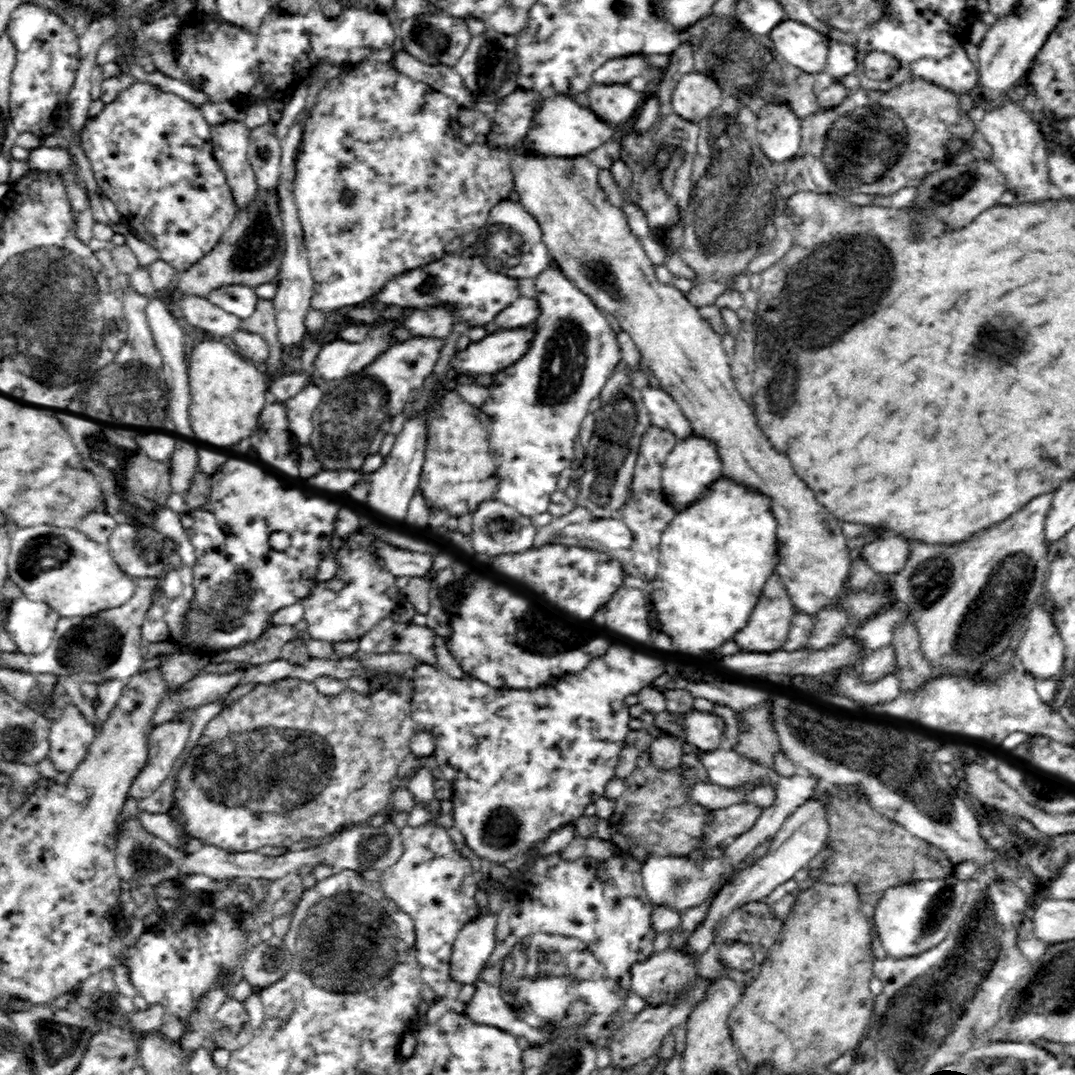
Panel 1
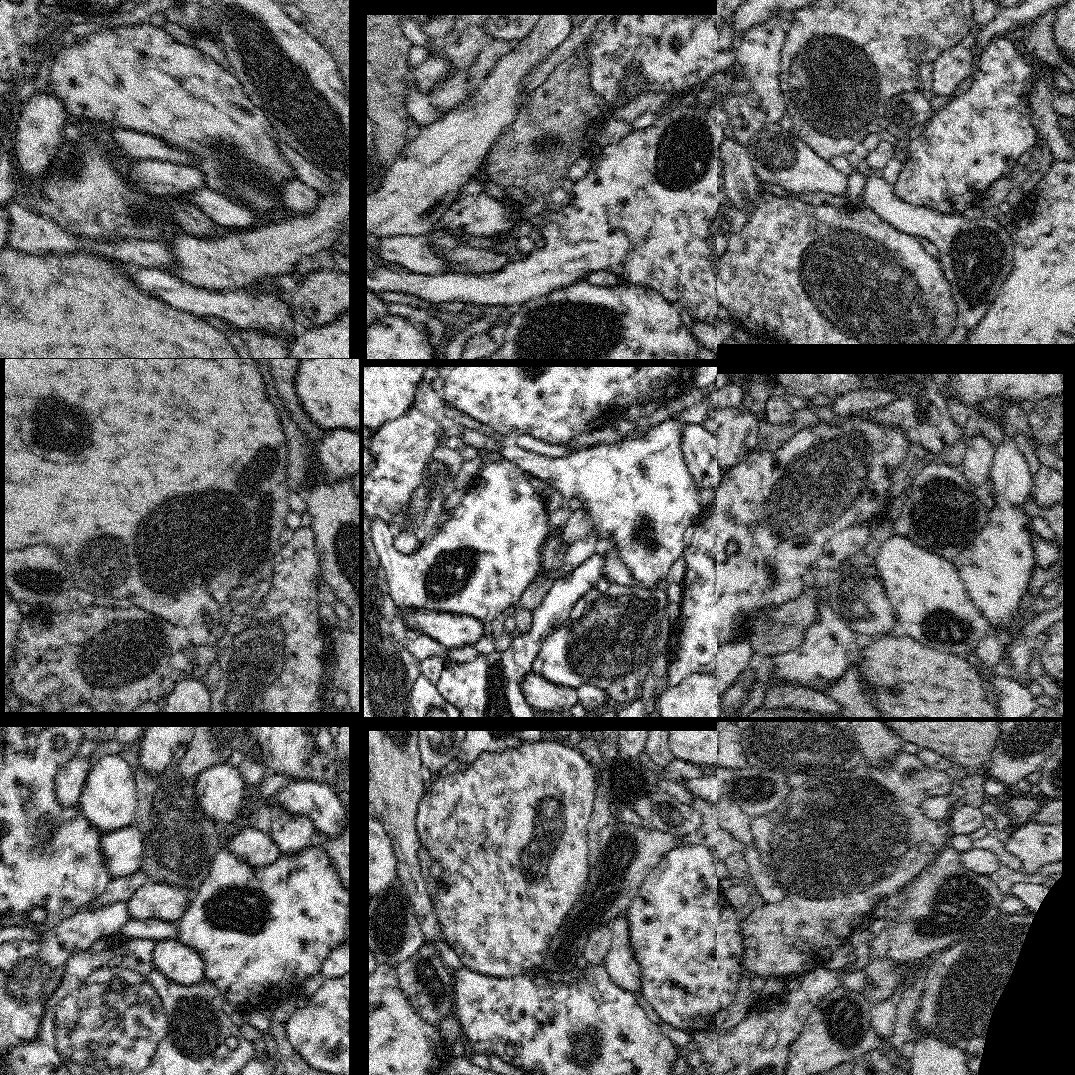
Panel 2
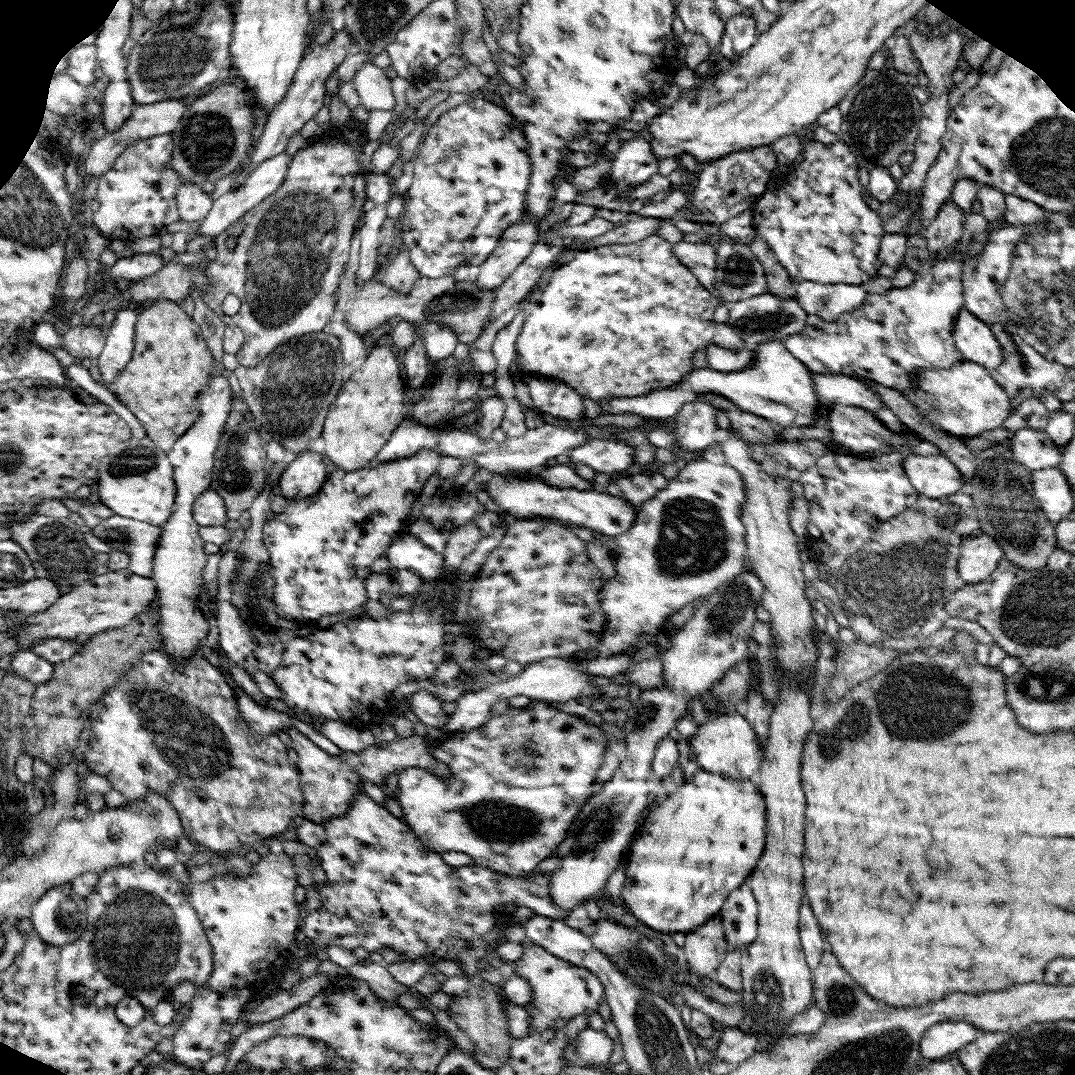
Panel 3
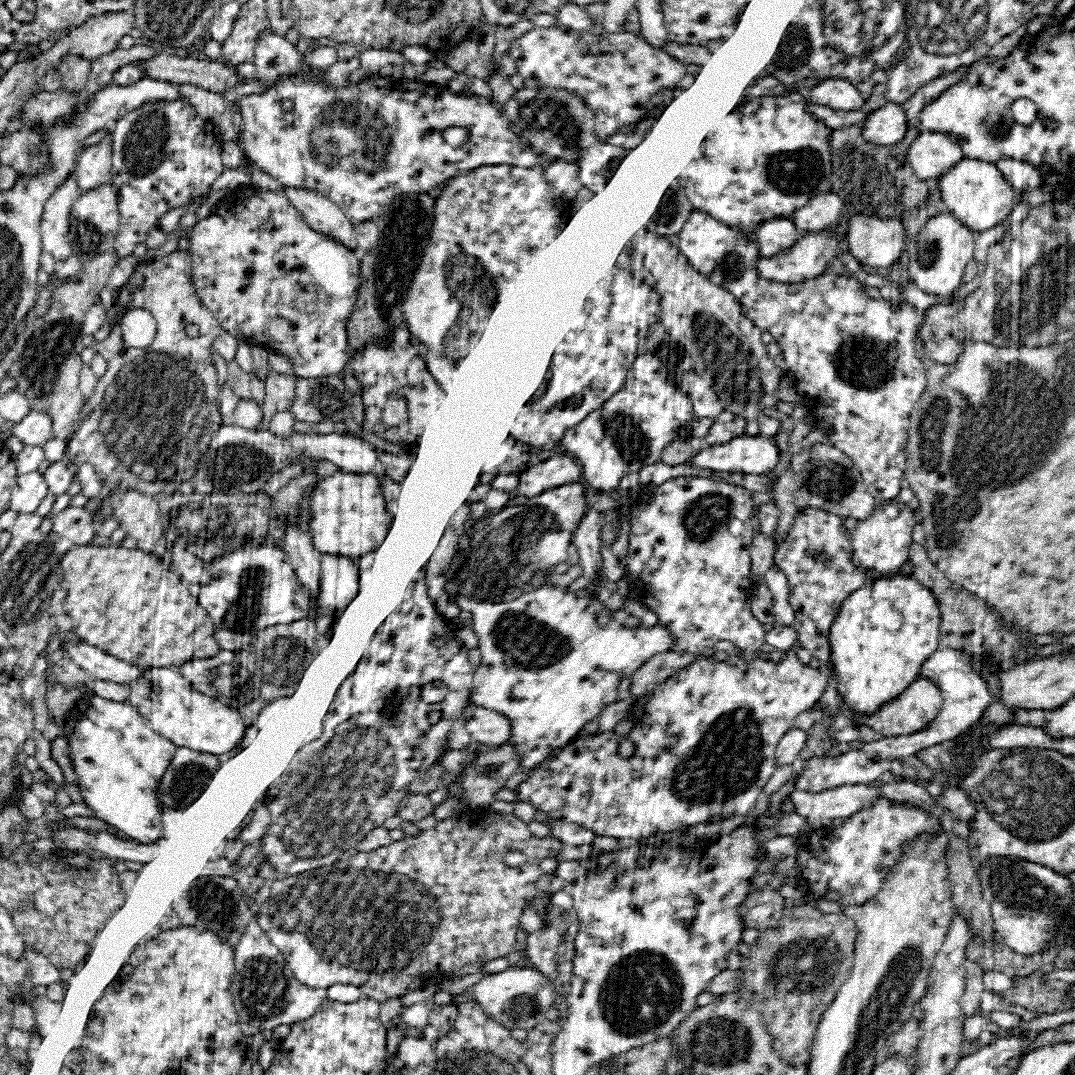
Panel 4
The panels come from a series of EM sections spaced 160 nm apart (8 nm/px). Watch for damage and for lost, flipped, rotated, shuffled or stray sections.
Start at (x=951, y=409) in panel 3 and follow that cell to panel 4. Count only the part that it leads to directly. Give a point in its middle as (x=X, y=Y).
(x=888, y=125)

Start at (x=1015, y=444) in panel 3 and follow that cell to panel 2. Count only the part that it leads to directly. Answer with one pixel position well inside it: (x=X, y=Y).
(x=123, y=850)

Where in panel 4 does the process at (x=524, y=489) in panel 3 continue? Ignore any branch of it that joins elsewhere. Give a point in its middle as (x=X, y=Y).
(x=752, y=455)

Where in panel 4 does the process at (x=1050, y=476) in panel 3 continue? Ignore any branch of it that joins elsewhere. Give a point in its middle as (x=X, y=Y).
(x=977, y=194)

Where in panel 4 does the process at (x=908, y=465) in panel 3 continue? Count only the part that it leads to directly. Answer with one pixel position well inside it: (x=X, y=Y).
(x=876, y=243)

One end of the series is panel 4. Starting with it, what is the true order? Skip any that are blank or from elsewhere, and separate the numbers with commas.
4, 2, 1, 3

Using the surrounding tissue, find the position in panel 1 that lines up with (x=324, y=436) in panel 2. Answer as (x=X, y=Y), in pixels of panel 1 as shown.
(x=733, y=454)

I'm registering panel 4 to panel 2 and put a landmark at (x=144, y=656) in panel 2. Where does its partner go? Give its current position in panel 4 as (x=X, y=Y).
(x=1006, y=306)

